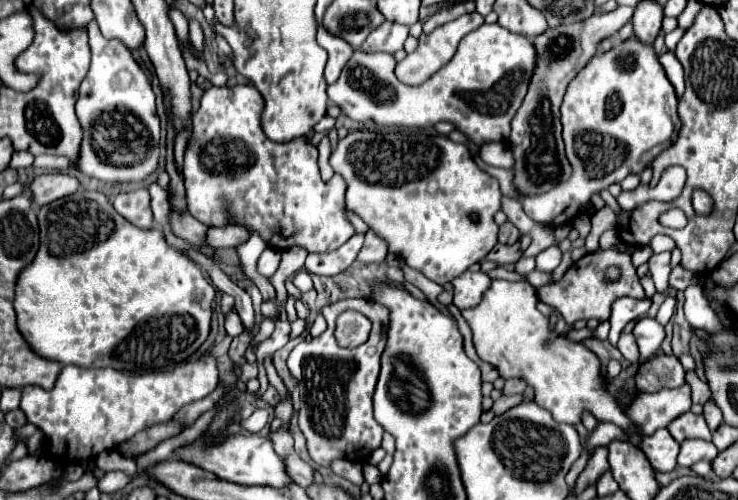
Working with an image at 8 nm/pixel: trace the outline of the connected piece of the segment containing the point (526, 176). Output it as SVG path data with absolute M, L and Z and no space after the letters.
M619 7L611 13L595 13L581 23L559 25L553 29L549 27L545 33L533 39L533 45L537 49L537 67L529 83L529 93L511 123L511 137L509 137L515 157L513 183L523 195L545 193L571 177L573 169L565 157L565 147L561 139L559 105L563 101L569 81L597 53L599 41L615 35L631 19L631 15L633 9Z

